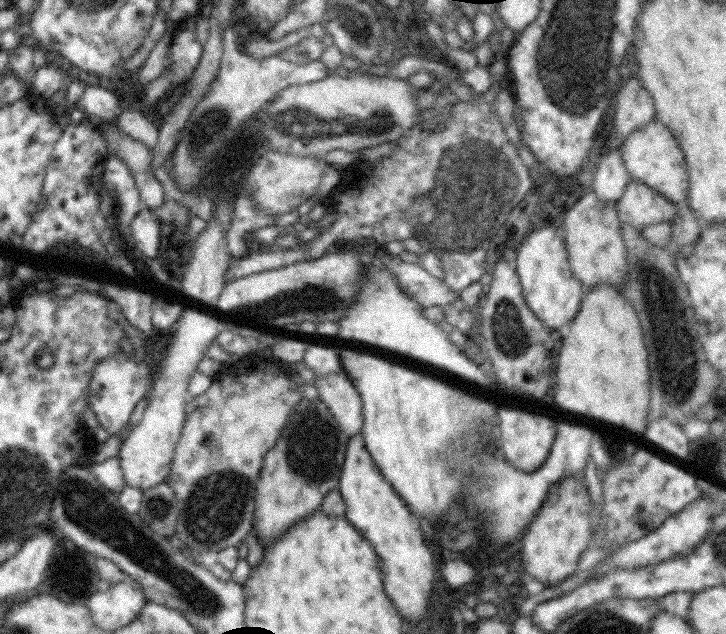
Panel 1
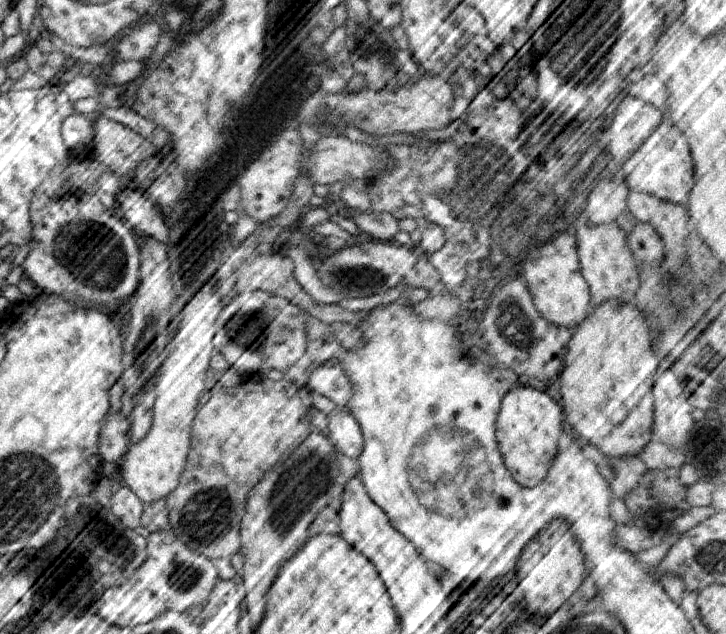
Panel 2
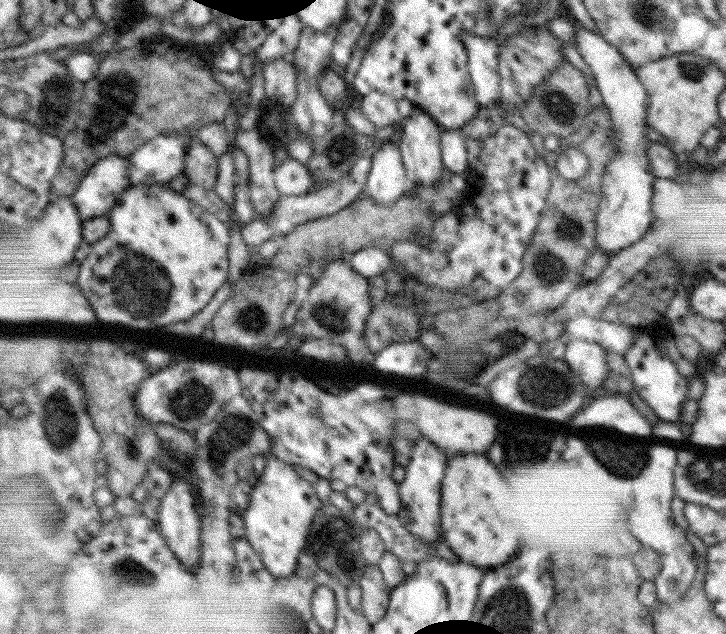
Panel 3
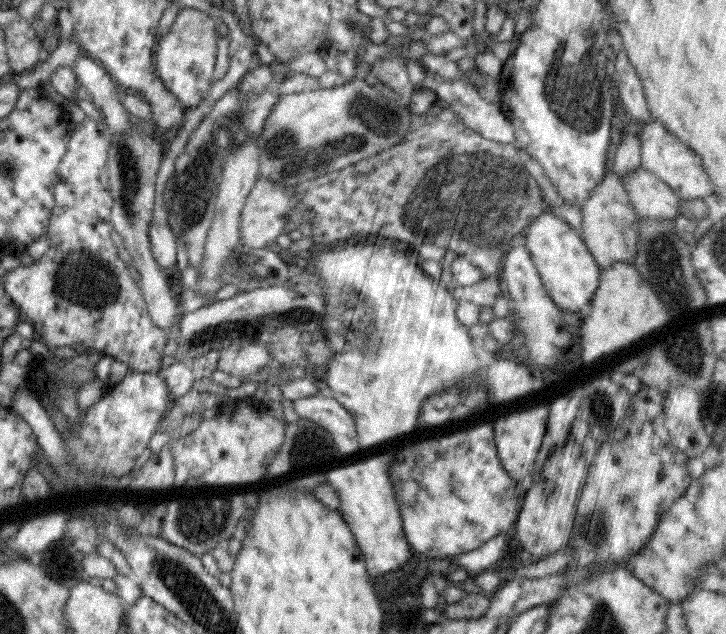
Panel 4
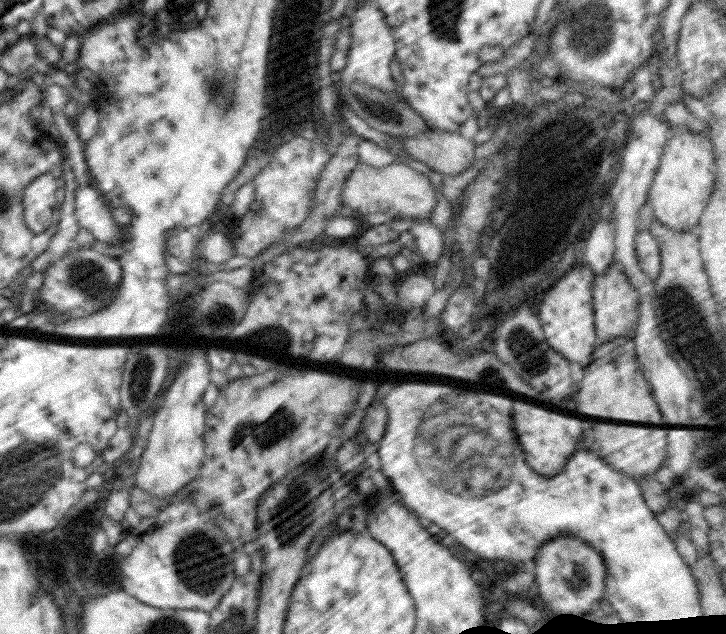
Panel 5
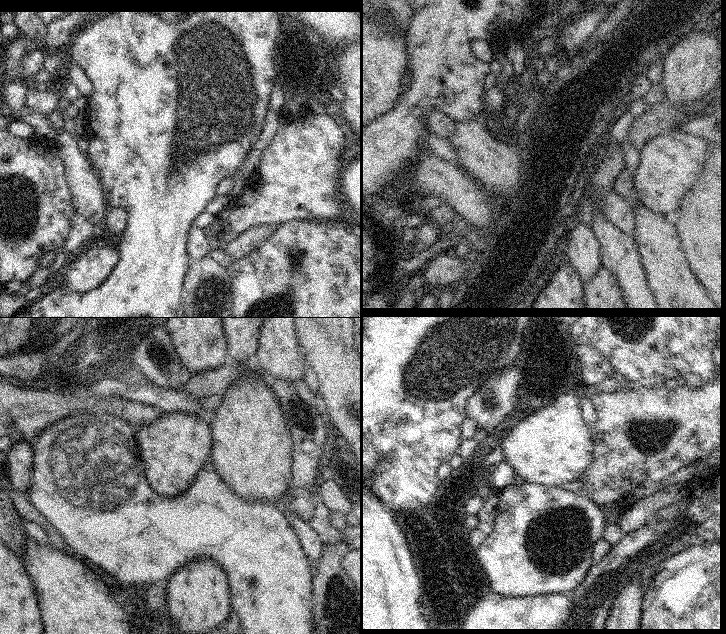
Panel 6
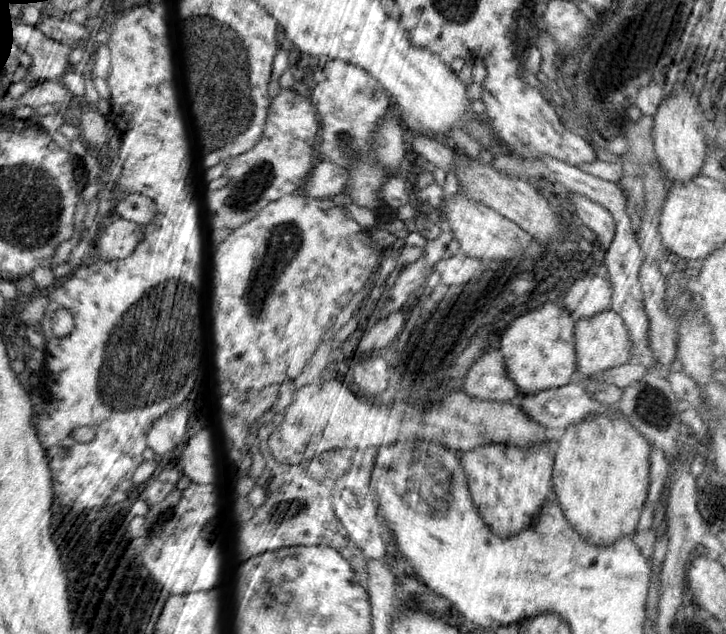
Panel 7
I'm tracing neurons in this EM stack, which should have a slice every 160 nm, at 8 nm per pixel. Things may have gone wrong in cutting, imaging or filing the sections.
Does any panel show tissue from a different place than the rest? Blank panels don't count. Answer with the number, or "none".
3

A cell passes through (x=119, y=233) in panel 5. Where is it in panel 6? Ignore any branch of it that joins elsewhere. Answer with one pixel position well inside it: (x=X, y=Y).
(x=90, y=199)

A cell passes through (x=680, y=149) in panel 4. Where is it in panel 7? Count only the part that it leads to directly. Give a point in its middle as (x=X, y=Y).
(x=700, y=216)

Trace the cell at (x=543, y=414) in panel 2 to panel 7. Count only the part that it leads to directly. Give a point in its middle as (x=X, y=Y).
(x=506, y=489)

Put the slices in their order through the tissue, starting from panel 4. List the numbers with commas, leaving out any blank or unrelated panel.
4, 1, 2, 5, 6, 7

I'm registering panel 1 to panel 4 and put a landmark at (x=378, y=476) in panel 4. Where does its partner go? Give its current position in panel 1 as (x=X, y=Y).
(x=388, y=477)

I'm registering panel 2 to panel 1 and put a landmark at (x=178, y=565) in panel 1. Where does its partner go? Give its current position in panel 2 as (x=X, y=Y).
(x=174, y=577)

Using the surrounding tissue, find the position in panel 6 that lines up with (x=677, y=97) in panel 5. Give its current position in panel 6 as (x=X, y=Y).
(x=652, y=96)

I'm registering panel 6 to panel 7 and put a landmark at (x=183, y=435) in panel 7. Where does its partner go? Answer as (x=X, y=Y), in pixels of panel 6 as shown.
(x=507, y=424)

